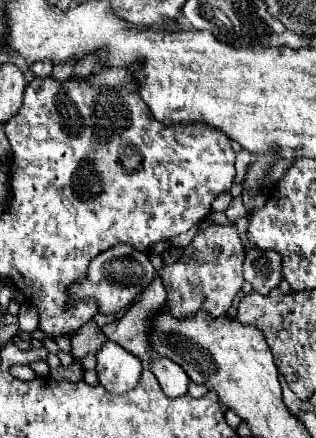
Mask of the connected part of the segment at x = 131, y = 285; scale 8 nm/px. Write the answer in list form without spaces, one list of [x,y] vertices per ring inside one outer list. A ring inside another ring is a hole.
[[[118,245],[118,247],[112,247],[104,253],[100,253],[96,259],[92,259],[92,263],[88,267],[88,275],[70,285],[68,299],[72,303],[82,301],[82,299],[84,301],[94,299],[98,303],[98,313],[114,315],[114,313],[122,311],[136,295],[140,295],[144,291],[144,287],[154,281],[154,275],[156,275],[156,271],[150,265],[150,259],[146,253],[140,253],[140,251],[132,249],[130,245]]]

